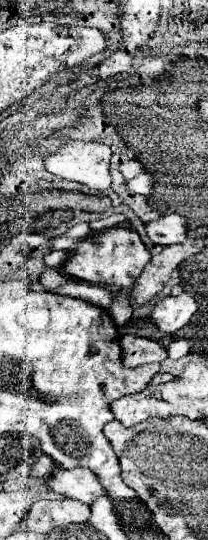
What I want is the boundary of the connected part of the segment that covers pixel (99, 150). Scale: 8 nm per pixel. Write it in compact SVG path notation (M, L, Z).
M67 141L45 157L45 169L61 179L77 181L95 191L111 187L109 177L111 149L95 141Z

